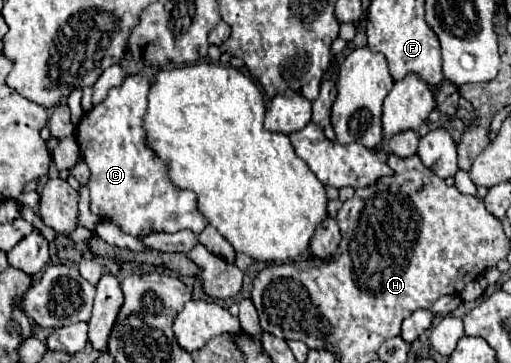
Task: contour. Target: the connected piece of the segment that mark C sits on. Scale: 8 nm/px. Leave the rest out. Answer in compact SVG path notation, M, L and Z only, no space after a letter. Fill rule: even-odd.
M128 76L122 86L112 88L108 98L86 112L76 126L76 142L82 160L90 168L90 210L102 220L112 222L124 234L148 236L152 232L192 230L200 234L206 228L206 218L196 208L196 196L190 190L178 190L166 176L162 160L154 160L142 136L142 116L150 82L140 76Z

